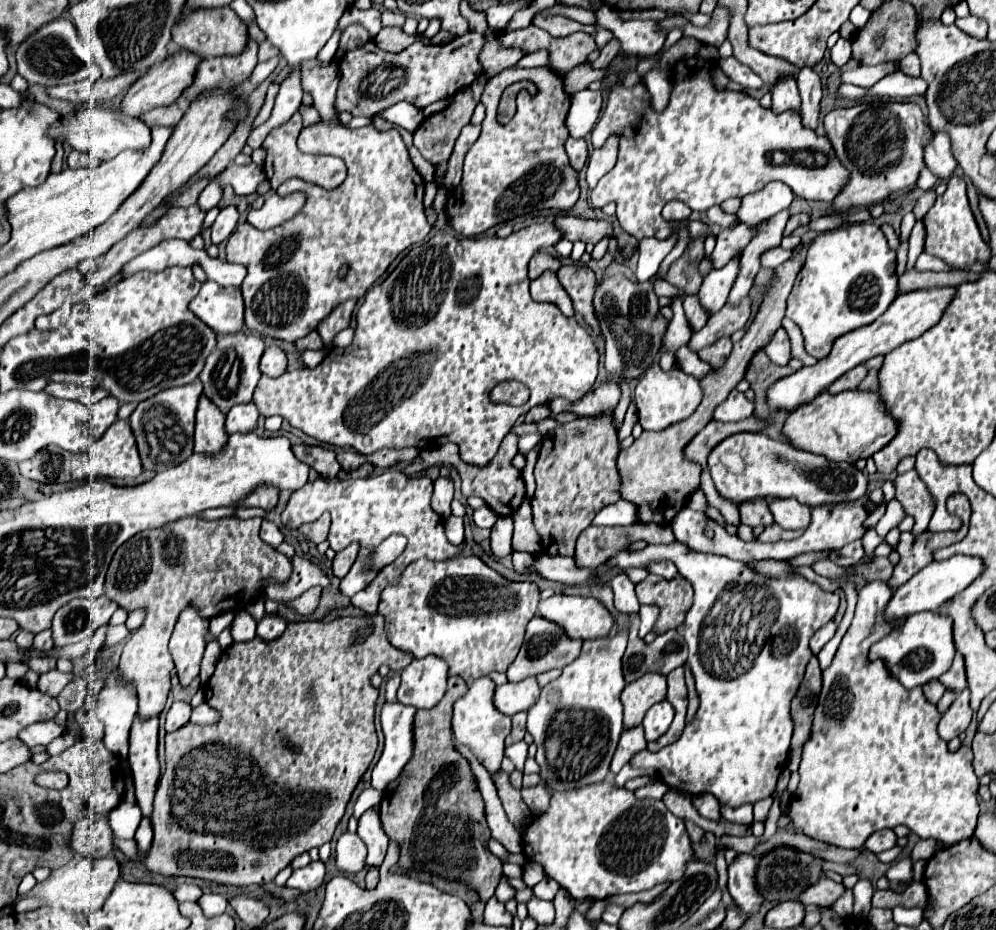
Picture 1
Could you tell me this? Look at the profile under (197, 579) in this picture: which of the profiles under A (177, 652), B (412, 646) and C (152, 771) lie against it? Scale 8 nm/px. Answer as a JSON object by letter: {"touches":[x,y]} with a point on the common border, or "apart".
{"A":{"touches":[174,628]},"B":"apart","C":{"touches":[146,719]}}

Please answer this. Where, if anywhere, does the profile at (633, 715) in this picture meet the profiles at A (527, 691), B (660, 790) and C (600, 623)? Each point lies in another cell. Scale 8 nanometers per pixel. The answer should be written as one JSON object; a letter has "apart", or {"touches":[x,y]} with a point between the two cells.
{"A":"apart","B":"apart","C":"apart"}

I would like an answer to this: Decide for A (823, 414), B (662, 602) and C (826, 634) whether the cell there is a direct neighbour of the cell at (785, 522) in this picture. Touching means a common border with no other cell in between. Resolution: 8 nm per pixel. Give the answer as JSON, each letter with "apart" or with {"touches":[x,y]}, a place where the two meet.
{"A":"apart","B":"apart","C":"apart"}

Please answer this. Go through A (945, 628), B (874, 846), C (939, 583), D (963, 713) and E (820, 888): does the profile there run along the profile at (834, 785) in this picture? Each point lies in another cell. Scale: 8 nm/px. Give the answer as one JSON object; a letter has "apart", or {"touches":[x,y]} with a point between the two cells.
{"A":{"touches":[884,665]},"B":{"touches":[874,832]},"C":{"touches":[886,604]},"D":{"touches":[937,730]},"E":"apart"}

